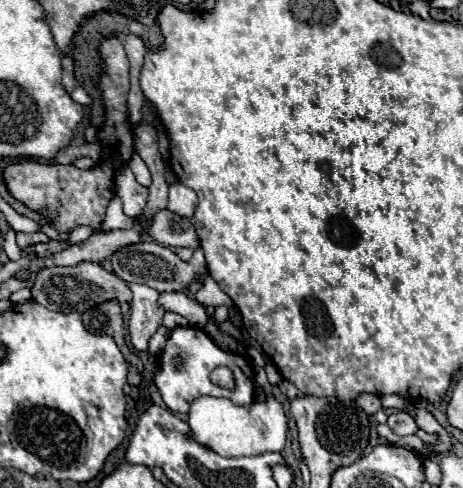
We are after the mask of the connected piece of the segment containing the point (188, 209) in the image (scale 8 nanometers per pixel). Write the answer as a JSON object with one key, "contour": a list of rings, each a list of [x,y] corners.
{"contour":[[[175,182],[175,184],[169,186],[169,204],[167,204],[167,208],[171,212],[177,212],[177,214],[185,216],[185,218],[191,218],[195,208],[197,208],[197,194],[191,188],[187,188],[185,184]]]}

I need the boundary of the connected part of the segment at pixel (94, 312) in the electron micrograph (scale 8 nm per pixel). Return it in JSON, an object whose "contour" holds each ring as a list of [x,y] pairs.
{"contour":[[[107,300],[107,302],[97,304],[91,310],[85,310],[83,312],[83,324],[93,334],[109,334],[109,336],[115,338],[119,350],[123,352],[123,356],[131,364],[129,384],[137,386],[141,382],[141,376],[139,374],[143,370],[143,364],[139,362],[139,358],[131,352],[131,348],[125,342],[127,332],[125,332],[125,324],[123,324],[123,316],[121,316],[119,302],[117,300]]]}

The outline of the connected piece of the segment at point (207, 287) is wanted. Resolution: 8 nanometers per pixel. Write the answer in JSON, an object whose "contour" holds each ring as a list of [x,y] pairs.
{"contour":[[[207,276],[205,278],[205,284],[203,284],[203,288],[195,294],[195,300],[199,302],[199,304],[203,304],[203,306],[221,306],[221,304],[225,304],[227,308],[229,306],[233,306],[233,302],[231,302],[231,298],[219,288],[219,284],[211,278],[211,276]]]}

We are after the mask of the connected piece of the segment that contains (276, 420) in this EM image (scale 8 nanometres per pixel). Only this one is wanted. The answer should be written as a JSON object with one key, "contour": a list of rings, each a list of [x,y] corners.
{"contour":[[[255,367],[255,382],[265,390],[263,402],[253,402],[249,406],[233,404],[229,398],[197,398],[189,408],[189,434],[201,446],[221,454],[221,456],[257,456],[265,452],[281,452],[287,444],[287,414],[281,402],[273,396],[273,386],[269,384],[264,368]]]}

